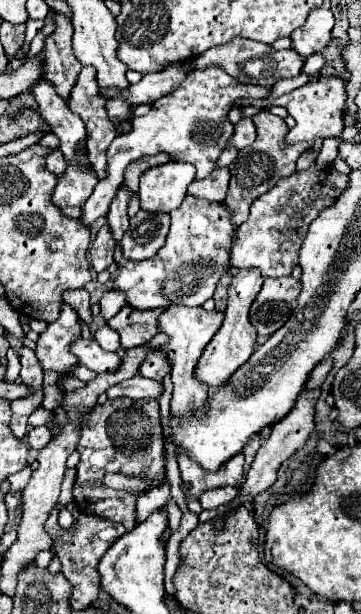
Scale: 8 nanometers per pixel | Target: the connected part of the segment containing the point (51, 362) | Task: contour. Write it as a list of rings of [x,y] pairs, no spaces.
[[[62,303],[60,317],[46,327],[44,333],[40,333],[40,339],[36,341],[36,355],[44,367],[44,371],[56,371],[60,375],[74,369],[80,361],[70,353],[70,345],[80,339],[80,321],[78,313]]]

